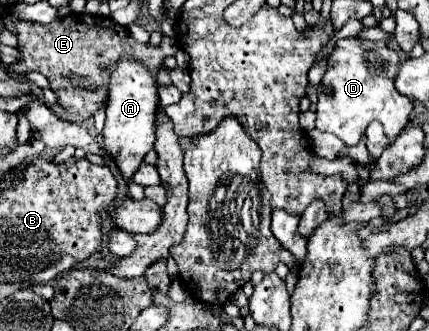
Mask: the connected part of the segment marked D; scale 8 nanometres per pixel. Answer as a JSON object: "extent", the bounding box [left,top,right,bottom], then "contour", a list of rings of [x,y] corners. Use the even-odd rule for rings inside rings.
{"extent":[315,38,413,146],"contour":[[[361,38],[337,40],[335,50],[329,58],[329,68],[317,86],[317,122],[315,128],[321,132],[333,132],[347,146],[353,146],[365,134],[369,122],[379,120],[385,136],[391,142],[409,124],[413,104],[407,96],[401,96],[393,80],[399,70],[399,54],[389,50],[385,42],[369,42]]]}

